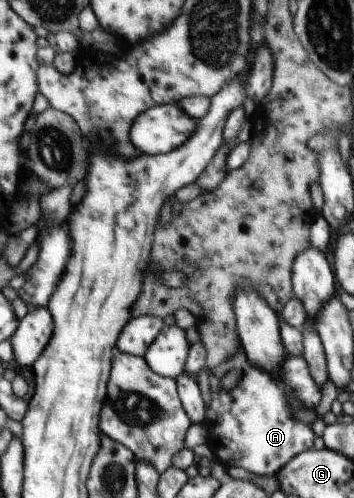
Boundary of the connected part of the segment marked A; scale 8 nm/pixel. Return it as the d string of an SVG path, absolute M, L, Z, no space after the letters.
M242 345L232 356L230 364L240 368L234 370L242 372L240 382L231 392L222 388L220 376L212 376L210 380L211 398L206 408L205 422L208 424L207 438L211 452L215 461L226 468L238 466L257 476L274 476L297 454L312 448L315 437L310 424L300 422L292 414L290 394L294 394L304 406L316 406L320 402L320 388L312 380L304 357L286 353L278 378L272 372L252 366Z

